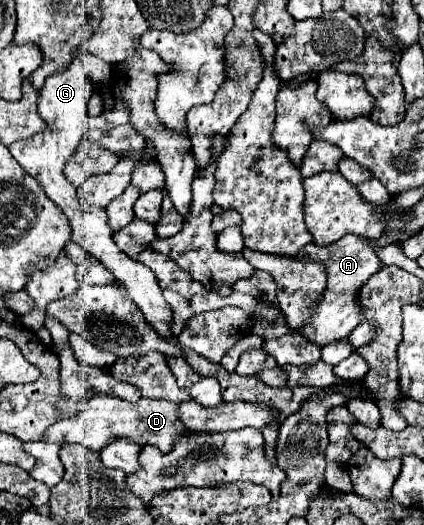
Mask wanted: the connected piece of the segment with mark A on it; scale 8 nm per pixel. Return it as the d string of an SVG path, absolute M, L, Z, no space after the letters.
M345 235L345 239L339 239L339 243L333 243L329 247L315 247L309 243L305 249L297 251L293 257L297 261L319 261L327 267L327 287L323 293L323 301L317 305L317 309L309 315L305 321L305 327L297 331L301 337L309 339L311 343L317 343L319 347L325 347L337 339L345 339L351 335L351 331L361 323L361 313L357 305L357 293L367 283L371 275L375 275L381 269L381 261L375 255L375 249L357 235Z

